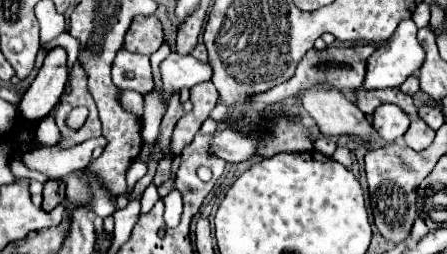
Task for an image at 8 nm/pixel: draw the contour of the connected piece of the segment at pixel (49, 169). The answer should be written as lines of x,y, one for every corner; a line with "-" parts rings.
89,139
73,147
39,147
21,155
21,161
39,173
45,173
49,179
65,177
71,171
83,169
91,161
91,153
95,147
105,147
105,139

